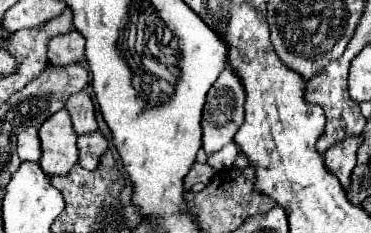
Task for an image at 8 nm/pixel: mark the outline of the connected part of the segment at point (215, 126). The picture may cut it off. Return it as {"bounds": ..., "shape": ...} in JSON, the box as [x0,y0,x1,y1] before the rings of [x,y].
{"bounds":[202,69,246,155],"shape":[[[224,69],[224,73],[220,73],[216,83],[210,87],[206,95],[204,111],[202,111],[202,131],[204,131],[202,149],[206,151],[206,155],[220,151],[226,143],[234,141],[234,133],[244,121],[244,101],[246,101],[246,95],[244,95],[242,83],[238,81],[238,77],[234,77],[232,69]]]}

